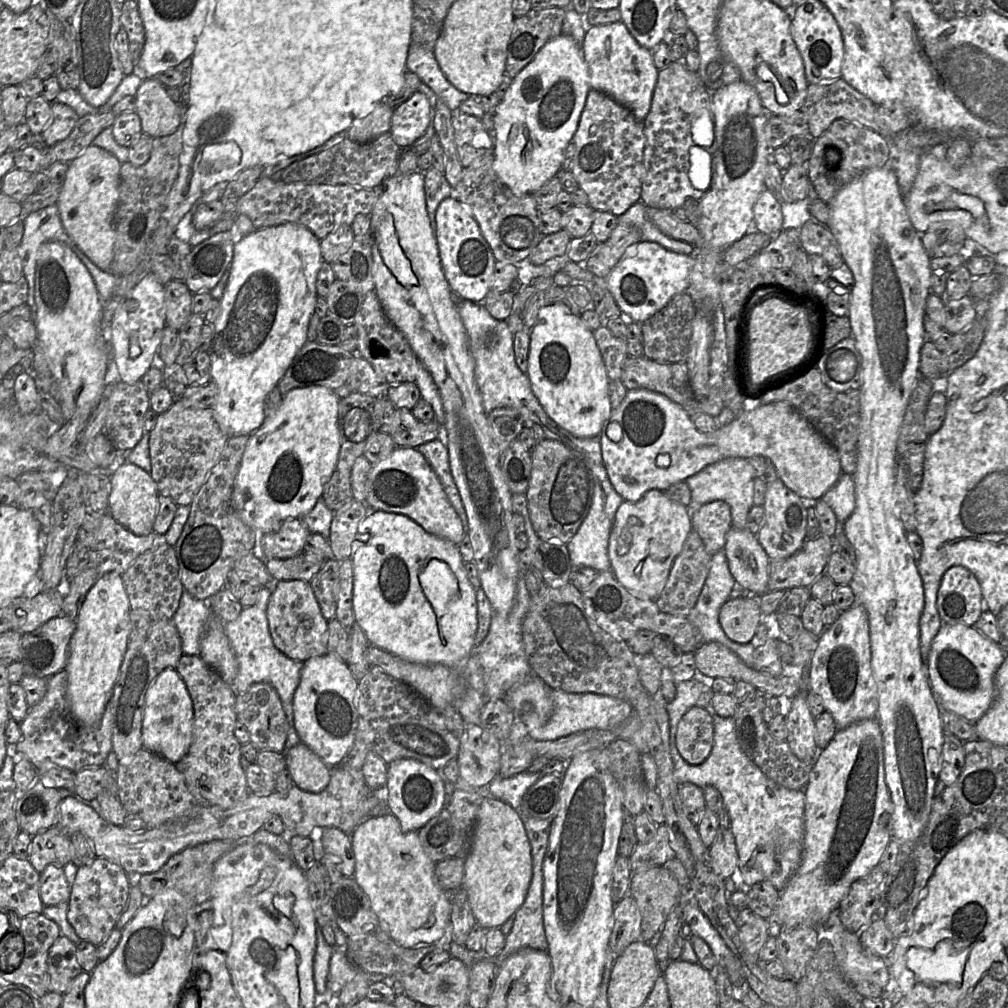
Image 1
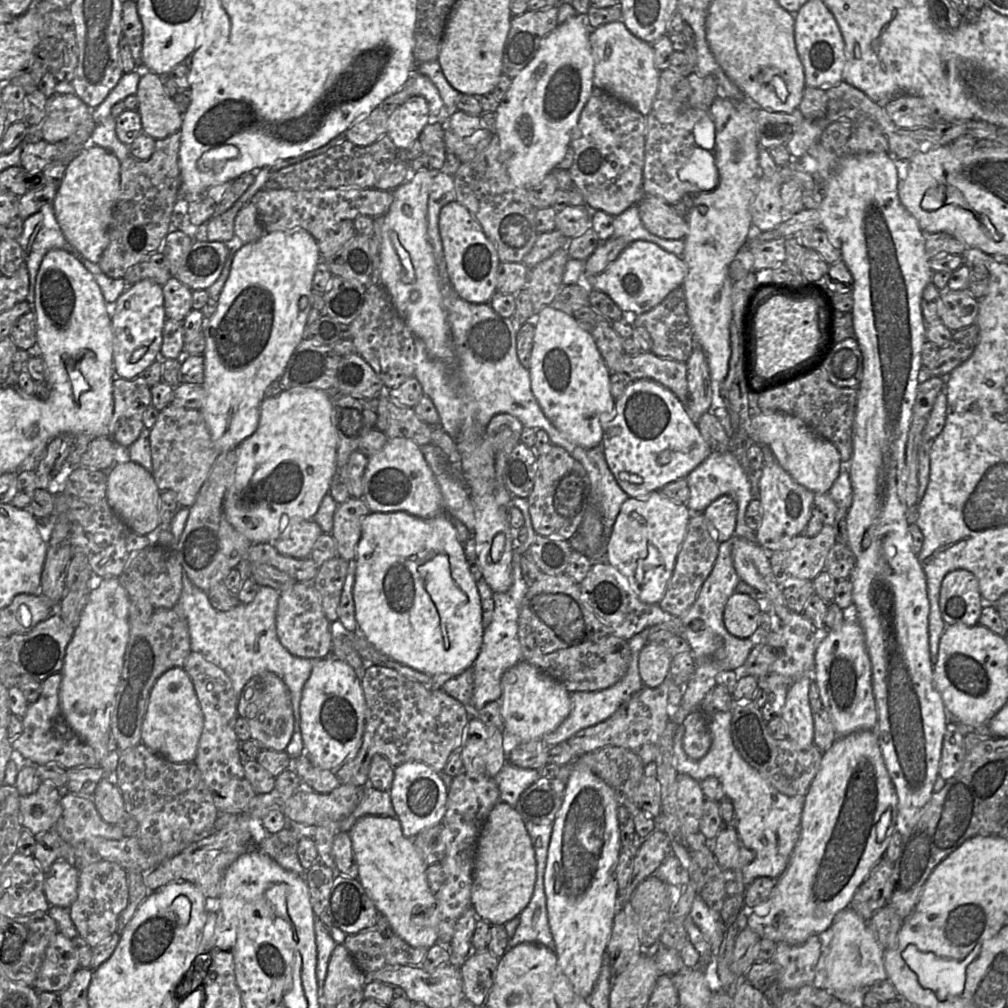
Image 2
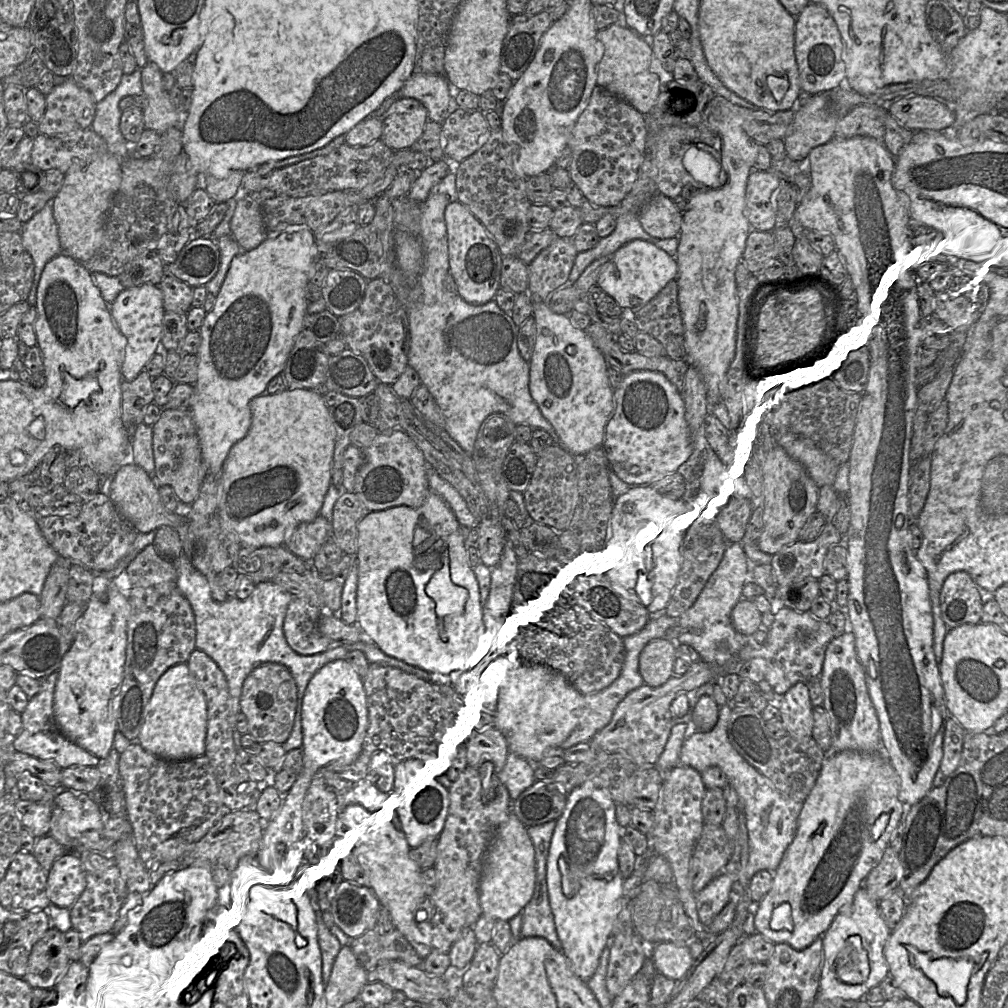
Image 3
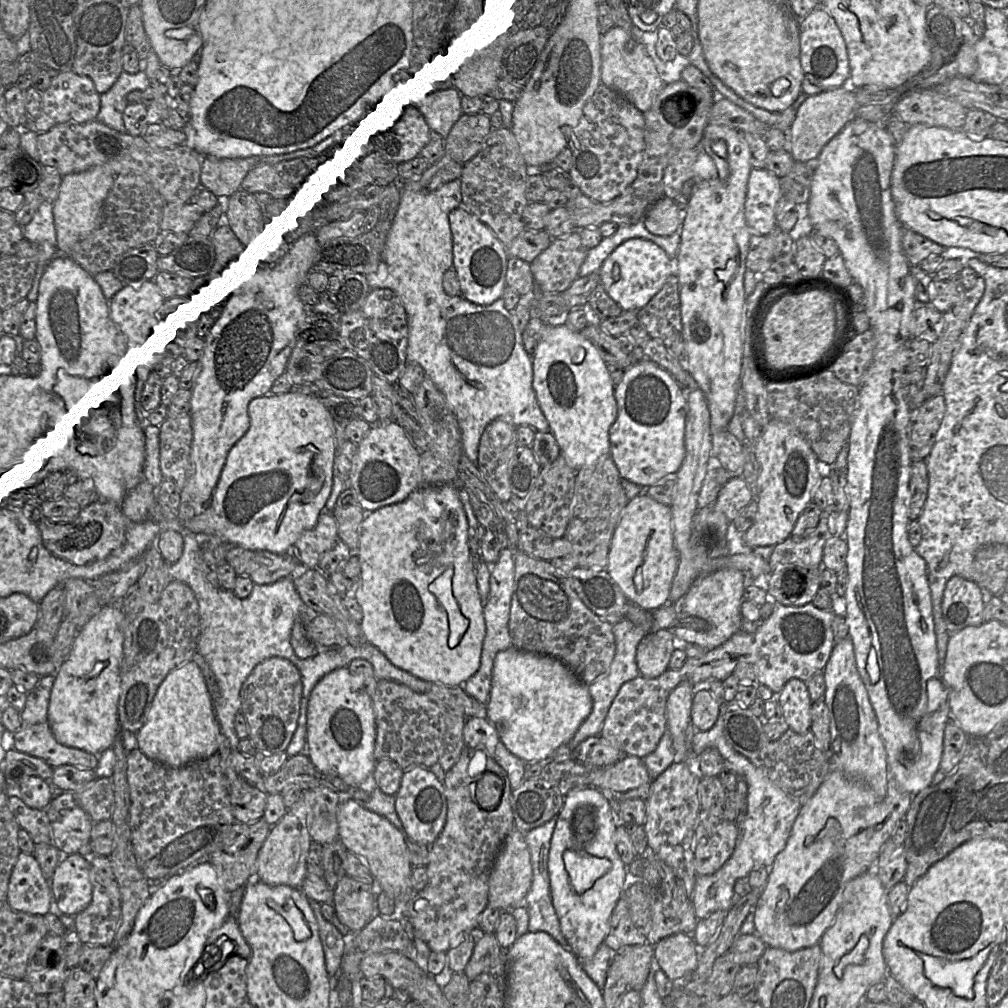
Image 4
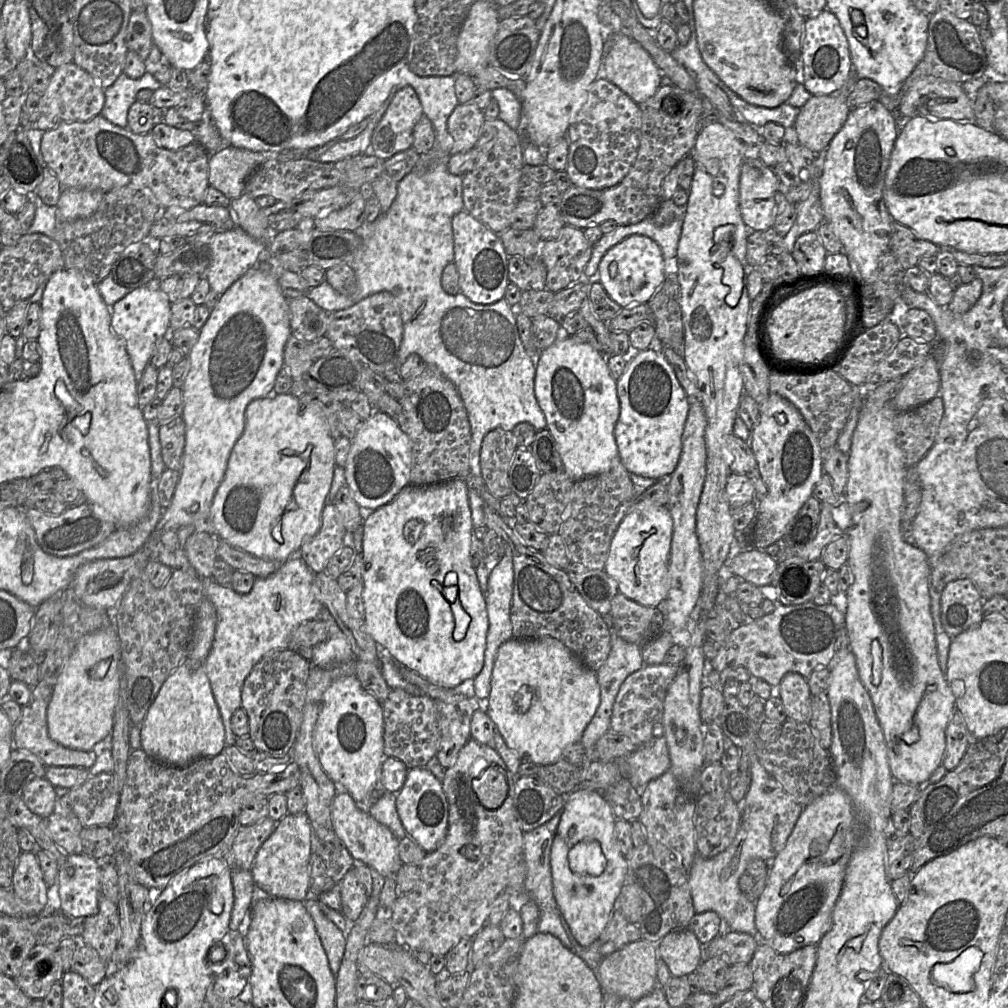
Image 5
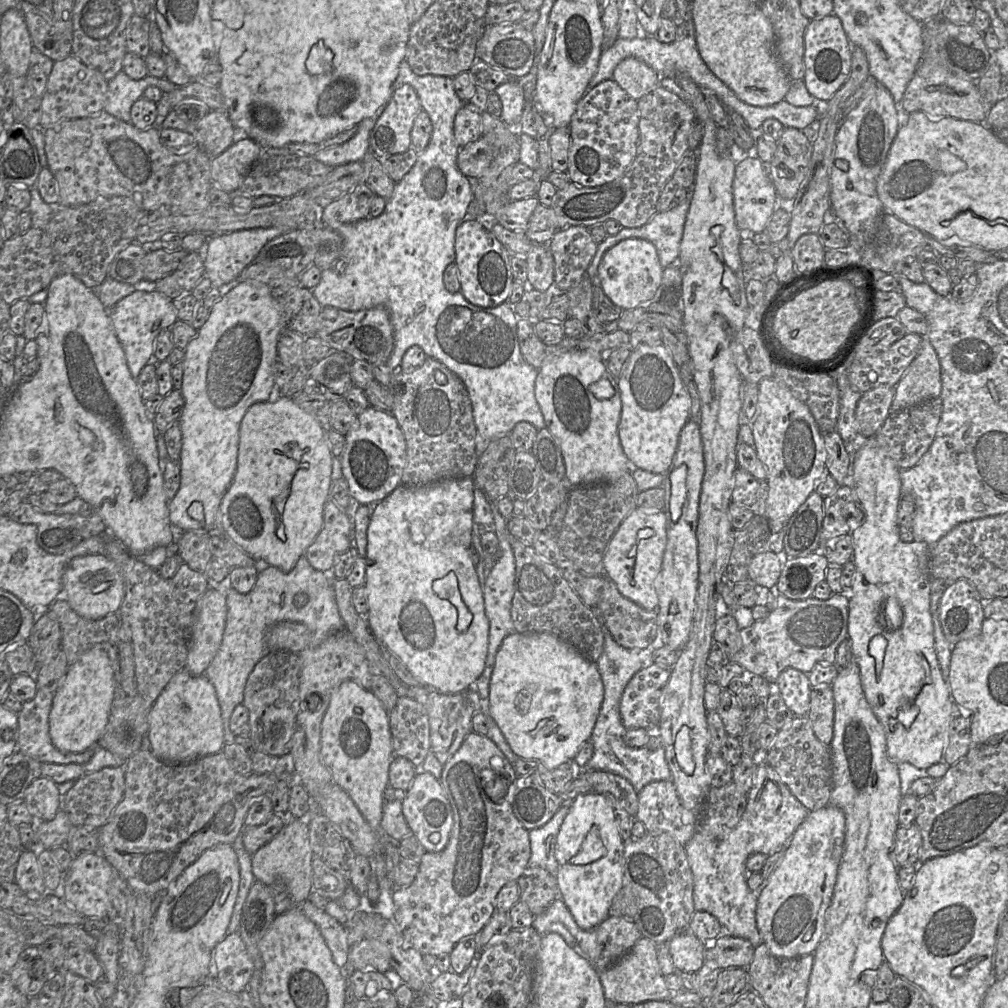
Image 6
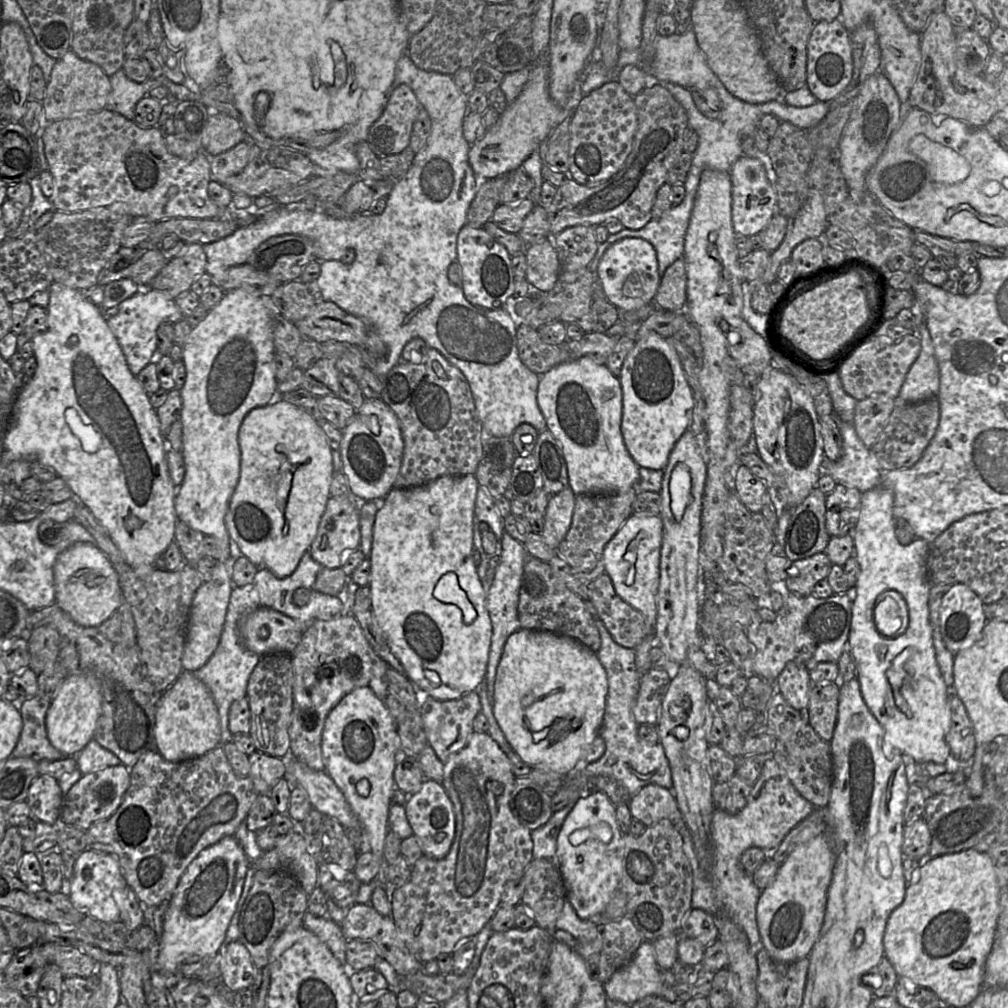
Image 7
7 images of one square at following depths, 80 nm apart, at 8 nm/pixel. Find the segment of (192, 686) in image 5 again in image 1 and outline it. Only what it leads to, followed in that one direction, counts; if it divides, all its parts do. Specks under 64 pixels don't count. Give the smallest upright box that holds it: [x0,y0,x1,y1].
[142,668,193,764]

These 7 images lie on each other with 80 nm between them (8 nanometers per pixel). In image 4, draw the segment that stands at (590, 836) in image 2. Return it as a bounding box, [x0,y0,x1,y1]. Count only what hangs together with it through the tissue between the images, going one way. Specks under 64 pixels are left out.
[548,787,630,963]

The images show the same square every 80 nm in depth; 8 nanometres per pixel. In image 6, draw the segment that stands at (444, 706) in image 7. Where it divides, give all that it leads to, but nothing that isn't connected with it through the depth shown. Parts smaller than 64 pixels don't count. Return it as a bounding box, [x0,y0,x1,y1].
[422,690,482,765]

